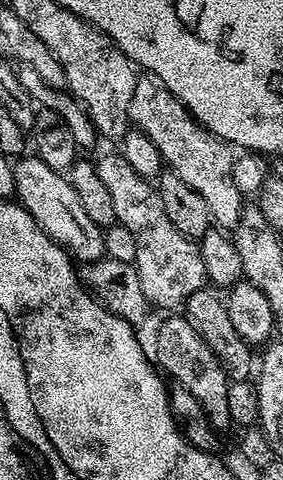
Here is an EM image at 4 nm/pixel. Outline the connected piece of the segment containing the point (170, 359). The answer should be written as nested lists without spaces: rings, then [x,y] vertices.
[[[169,315],[165,322],[157,329],[157,357],[155,353],[155,361],[158,366],[166,374],[170,373],[176,384],[182,385],[187,391],[191,391],[191,395],[195,395],[195,399],[199,403],[199,407],[207,415],[209,424],[214,430],[230,428],[231,422],[229,412],[227,411],[227,387],[229,386],[229,376],[225,374],[224,367],[219,363],[219,359],[211,351],[211,347],[207,347],[207,343],[203,339],[203,335],[199,335],[199,331],[195,331],[195,327],[189,322],[188,317],[184,315]]]

